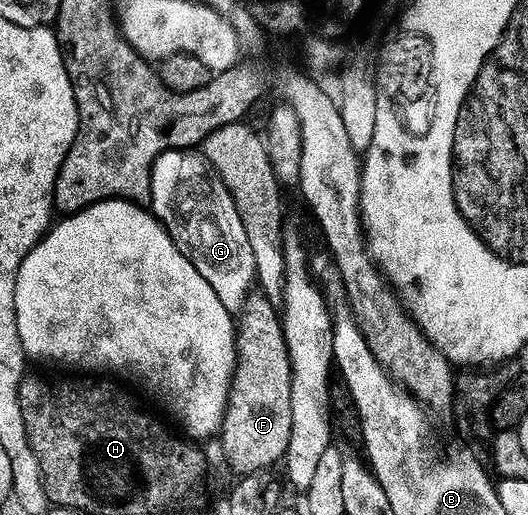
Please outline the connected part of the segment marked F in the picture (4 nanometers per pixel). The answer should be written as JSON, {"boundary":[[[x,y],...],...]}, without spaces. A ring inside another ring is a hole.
{"boundary":[[[262,294],[242,301],[243,313],[237,316],[235,329],[235,365],[231,374],[231,389],[227,392],[227,408],[223,412],[223,424],[219,427],[217,441],[223,447],[223,456],[235,474],[261,472],[270,469],[284,459],[289,444],[290,426],[290,356],[280,325],[277,308]]]}

